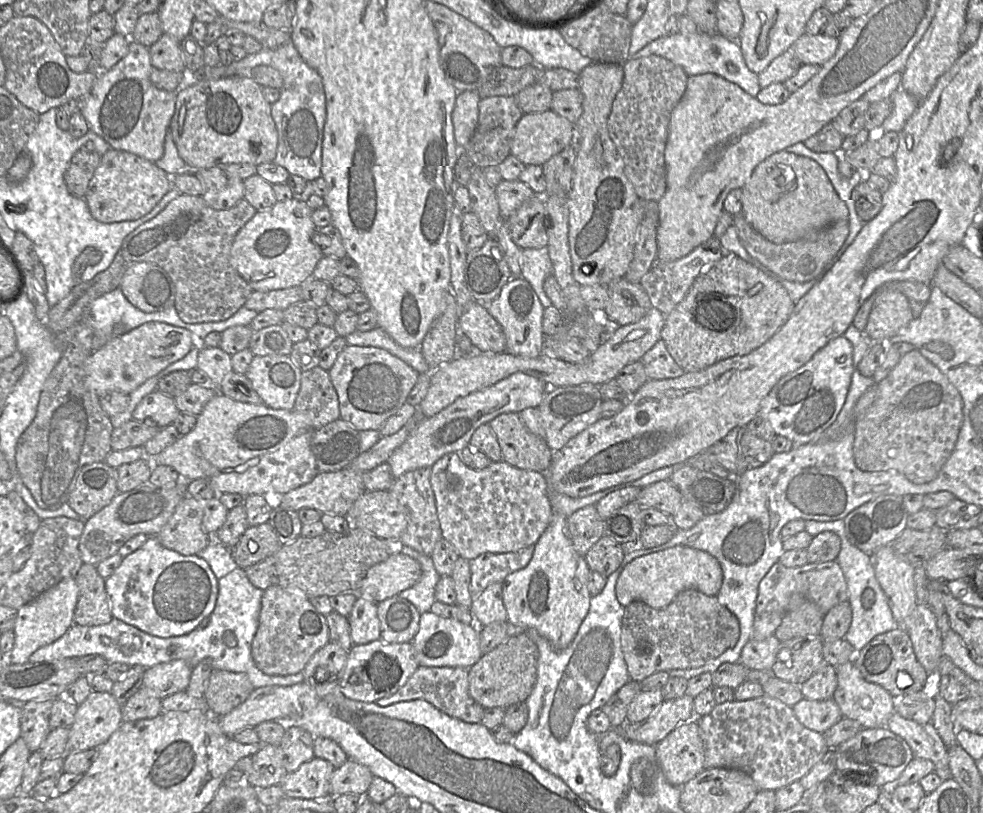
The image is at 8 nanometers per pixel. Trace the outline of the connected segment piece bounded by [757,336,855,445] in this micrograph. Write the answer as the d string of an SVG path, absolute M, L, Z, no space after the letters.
M844 336L831 340L799 369L785 375L761 402L757 415L766 419L774 433L803 445L817 440L839 415L854 371L853 347Z

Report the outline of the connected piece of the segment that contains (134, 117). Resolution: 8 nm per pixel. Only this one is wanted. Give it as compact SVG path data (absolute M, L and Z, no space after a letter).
M130 39L128 54L110 70L101 71L91 90L79 99L81 112L89 130L104 139L112 149L130 152L155 163L164 153L164 142L175 110L176 92L156 88L150 81L152 70L149 47Z

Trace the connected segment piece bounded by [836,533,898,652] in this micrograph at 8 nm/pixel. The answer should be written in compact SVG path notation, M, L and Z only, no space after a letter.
M846 533L841 540L841 549L836 558L845 576L848 587L848 601L852 609L852 622L845 639L860 651L868 642L879 634L888 632L898 626L894 619L887 596L880 586L874 570L872 555L867 554L850 543Z

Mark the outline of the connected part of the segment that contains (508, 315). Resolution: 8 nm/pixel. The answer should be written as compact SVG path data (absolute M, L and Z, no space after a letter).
M521 276L511 278L500 294L486 305L486 308L504 332L505 353L526 358L535 358L544 353L542 319L545 308L528 281Z

